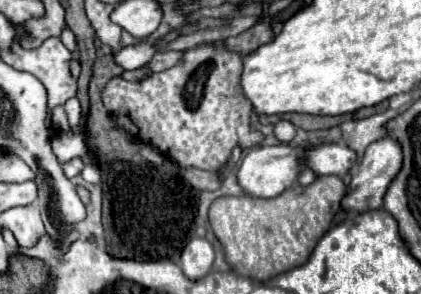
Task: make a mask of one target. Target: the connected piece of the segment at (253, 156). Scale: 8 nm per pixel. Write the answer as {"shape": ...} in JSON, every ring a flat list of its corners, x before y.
{"shape":[[284,144,260,146,260,148,250,150,244,156,244,160,236,172,236,180,238,180,240,188,244,190,244,194,254,196,254,198,274,198,274,196,282,194,286,188,294,186,298,172,302,170,302,166,298,162,300,152,302,152,302,148,290,148]]}

